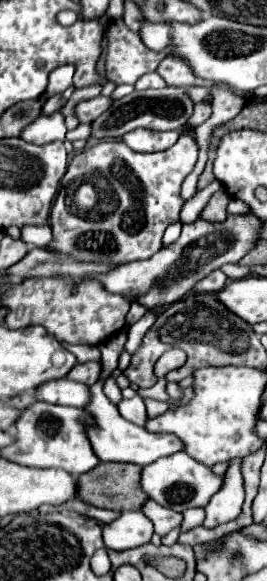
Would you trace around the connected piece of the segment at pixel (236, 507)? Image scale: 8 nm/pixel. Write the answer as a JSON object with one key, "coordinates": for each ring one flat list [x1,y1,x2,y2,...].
{"coordinates":[[234,458,228,464,222,490,216,494,216,498,210,498,210,502,206,506,206,520,204,520,206,528,214,528,218,524,230,522,240,514,242,502,244,502,244,498,242,498,244,486,242,486,240,468,242,468,240,458]]}

